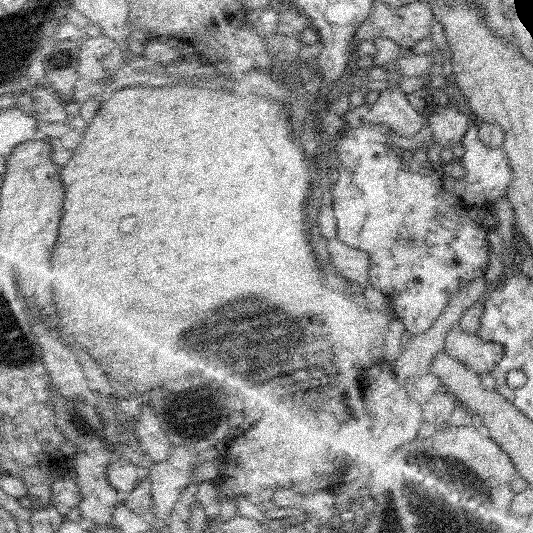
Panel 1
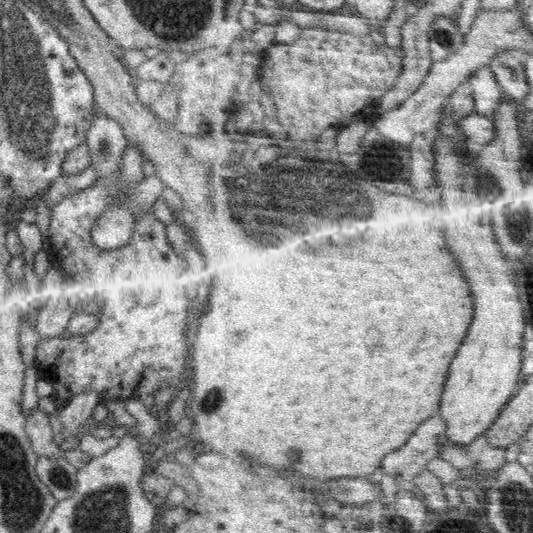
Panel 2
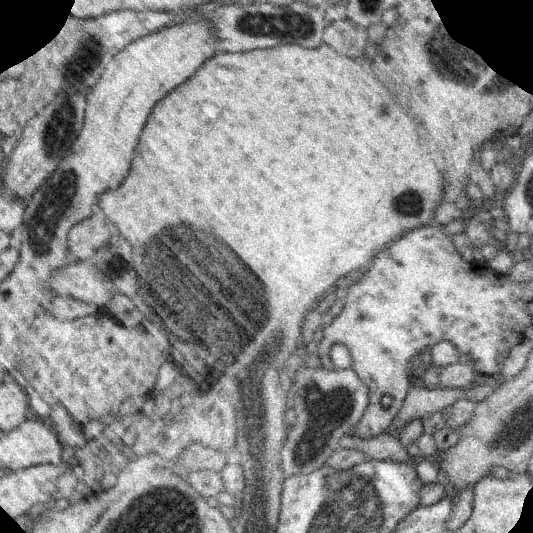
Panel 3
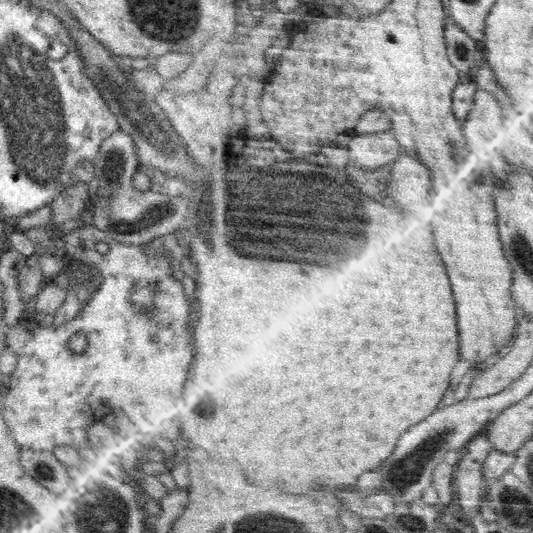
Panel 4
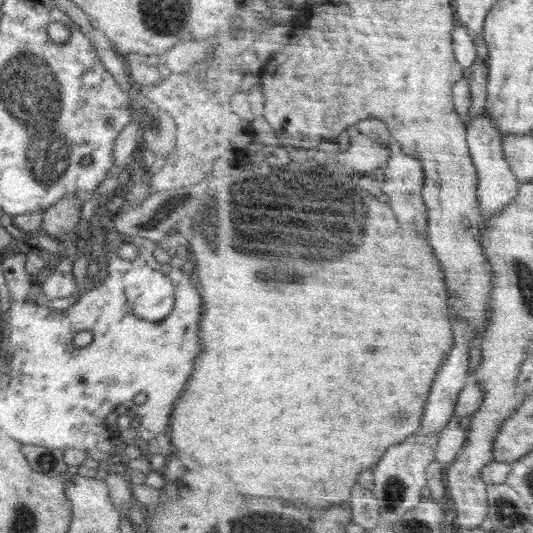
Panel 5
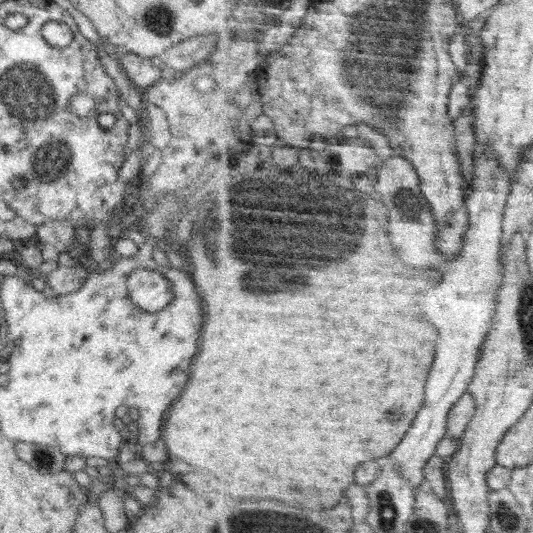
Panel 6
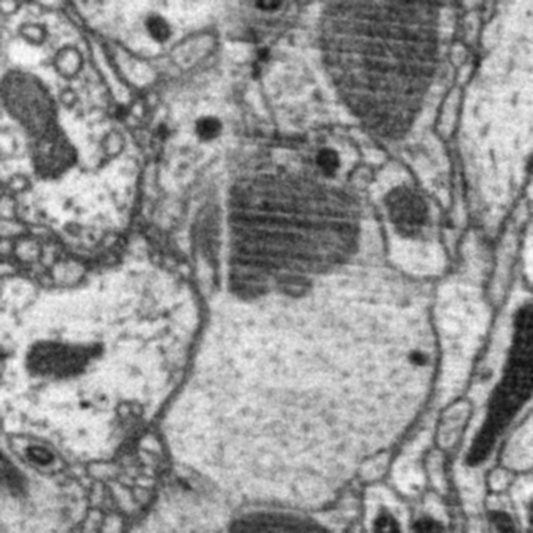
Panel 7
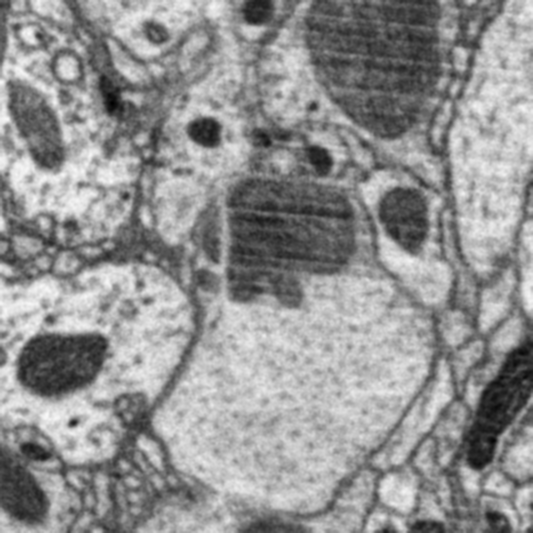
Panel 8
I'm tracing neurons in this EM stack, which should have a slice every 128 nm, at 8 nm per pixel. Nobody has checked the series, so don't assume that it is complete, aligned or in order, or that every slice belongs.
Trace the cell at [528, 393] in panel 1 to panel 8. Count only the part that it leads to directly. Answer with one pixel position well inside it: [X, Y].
[47, 139]

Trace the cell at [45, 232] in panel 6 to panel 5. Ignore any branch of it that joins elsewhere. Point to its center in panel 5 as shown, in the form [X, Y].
[66, 214]

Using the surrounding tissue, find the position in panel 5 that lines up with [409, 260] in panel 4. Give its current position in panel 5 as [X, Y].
[405, 265]

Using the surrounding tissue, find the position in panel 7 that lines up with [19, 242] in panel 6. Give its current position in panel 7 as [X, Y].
[19, 242]

